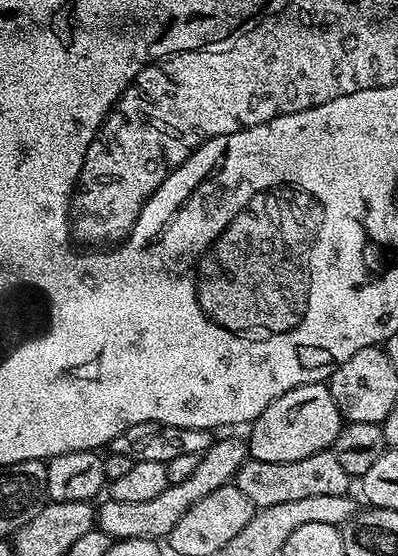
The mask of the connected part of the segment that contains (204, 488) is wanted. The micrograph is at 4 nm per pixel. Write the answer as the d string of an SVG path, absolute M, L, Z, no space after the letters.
M224 438L213 441L207 452L200 455L200 463L188 480L168 485L162 496L154 496L154 500L123 501L114 500L111 496L105 497L104 503L99 503L96 511L96 526L106 536L114 540L125 538L149 538L155 540L167 539L169 532L182 520L182 516L202 496L210 496L216 488L229 485L235 479L238 468L249 457L248 447L243 441L236 438Z

